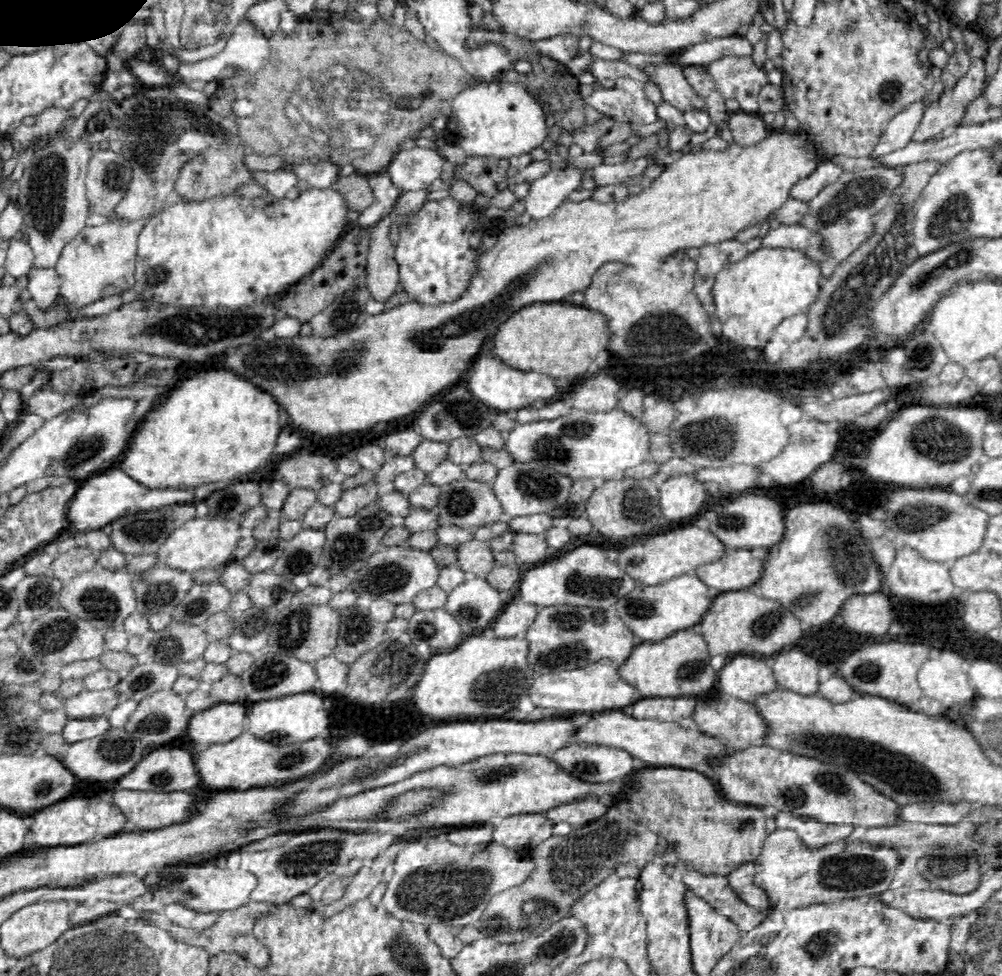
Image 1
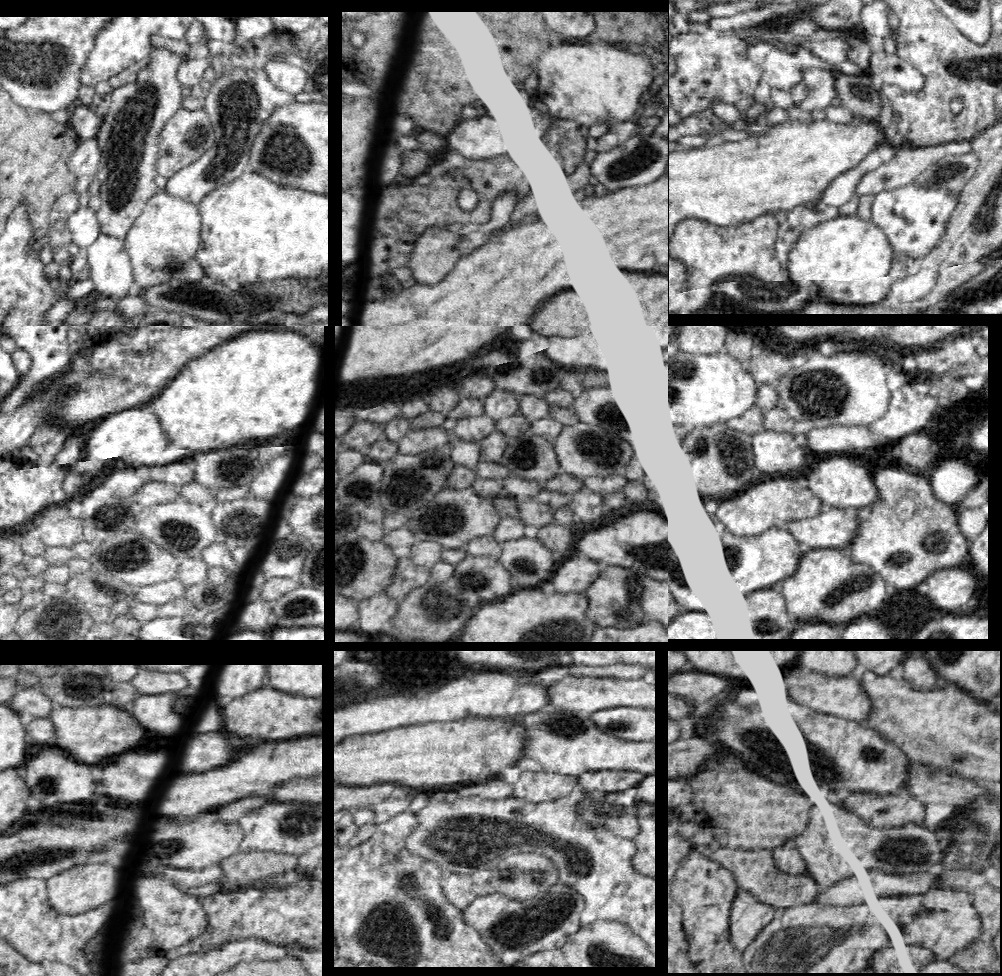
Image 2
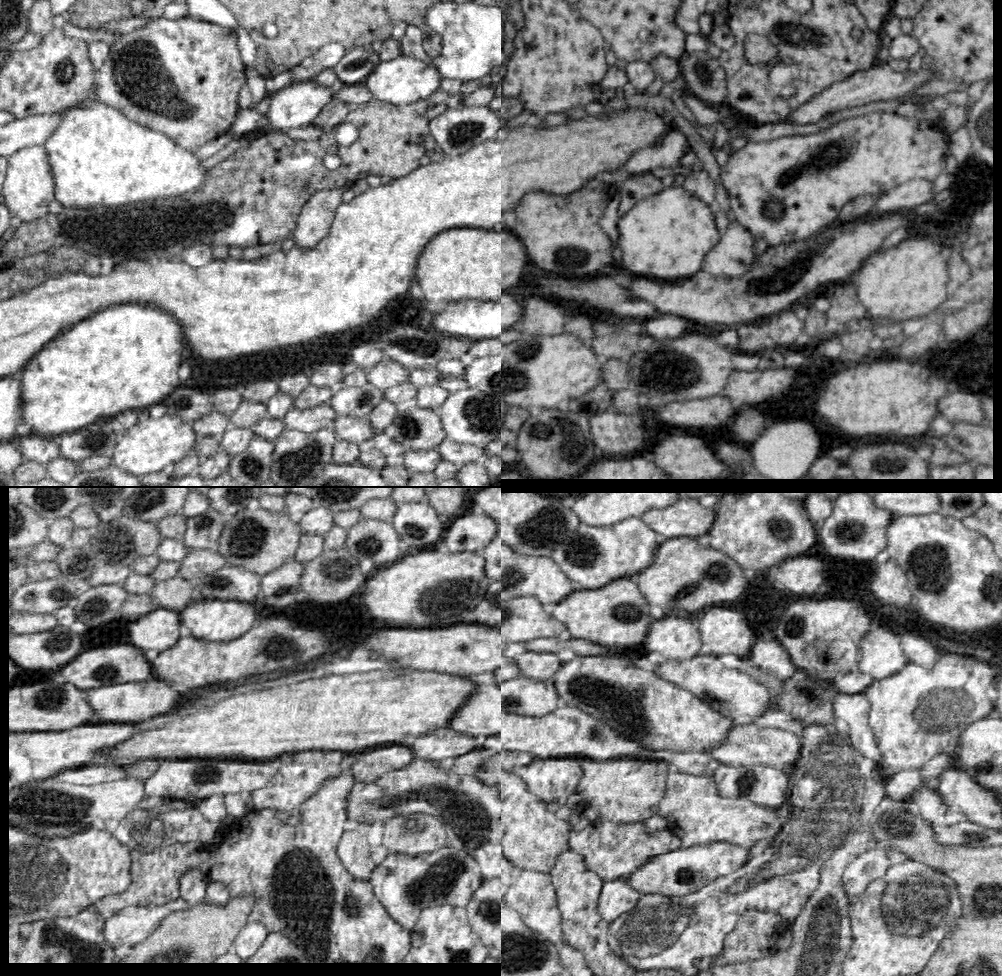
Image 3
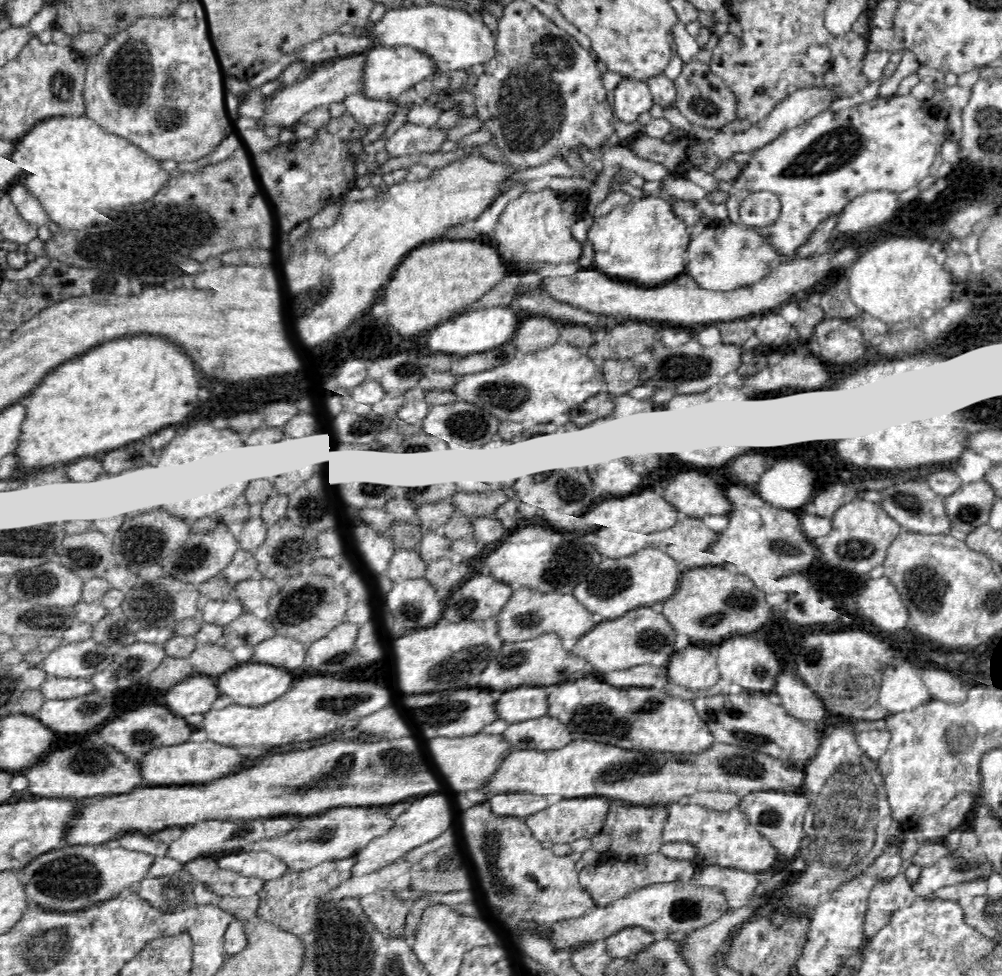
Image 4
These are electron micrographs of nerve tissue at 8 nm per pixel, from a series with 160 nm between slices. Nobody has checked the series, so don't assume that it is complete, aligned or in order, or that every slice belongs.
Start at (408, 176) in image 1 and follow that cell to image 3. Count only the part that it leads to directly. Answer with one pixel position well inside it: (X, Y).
(402, 81)

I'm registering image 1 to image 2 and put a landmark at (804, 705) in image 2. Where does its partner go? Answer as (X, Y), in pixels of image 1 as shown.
(739, 741)

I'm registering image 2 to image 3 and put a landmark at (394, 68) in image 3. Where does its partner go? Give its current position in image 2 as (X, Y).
(536, 112)

